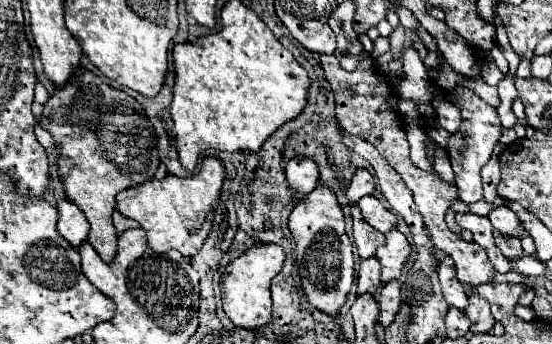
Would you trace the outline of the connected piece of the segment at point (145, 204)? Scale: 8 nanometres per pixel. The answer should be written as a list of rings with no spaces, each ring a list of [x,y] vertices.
[[[207,156],[203,160],[201,170],[191,178],[179,178],[173,174],[167,174],[163,180],[147,180],[141,186],[133,186],[129,190],[121,190],[117,194],[117,210],[139,222],[139,226],[145,230],[147,246],[155,252],[169,252],[171,248],[179,250],[183,256],[195,256],[199,248],[203,246],[211,222],[213,212],[219,204],[219,192],[225,178],[223,164]]]

